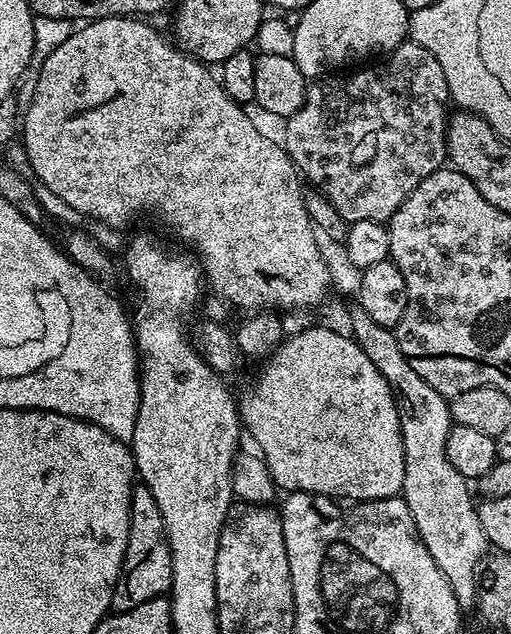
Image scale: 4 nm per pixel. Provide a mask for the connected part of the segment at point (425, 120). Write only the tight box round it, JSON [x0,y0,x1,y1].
[283,41,451,224]

